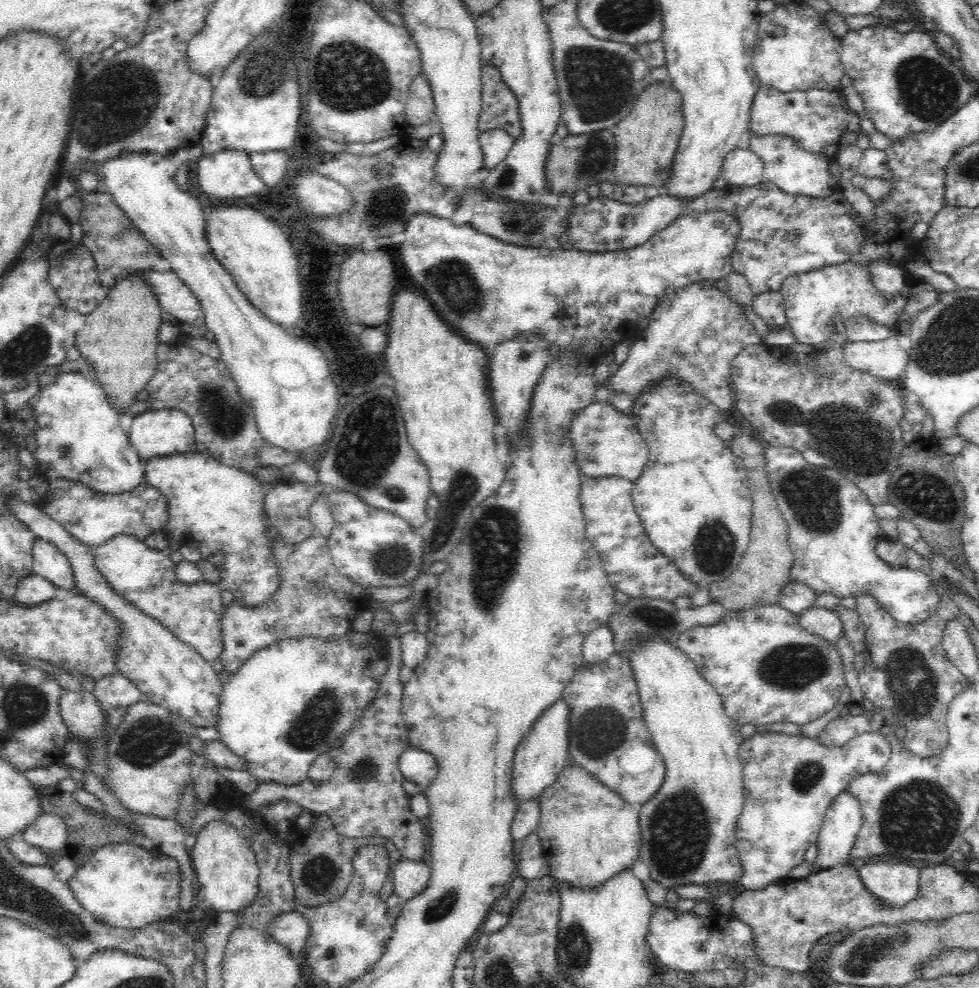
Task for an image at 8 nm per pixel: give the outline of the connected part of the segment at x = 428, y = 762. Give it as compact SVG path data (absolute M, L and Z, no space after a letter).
M409 747L400 757L399 769L404 780L416 783L424 789L436 778L438 767L435 756Z

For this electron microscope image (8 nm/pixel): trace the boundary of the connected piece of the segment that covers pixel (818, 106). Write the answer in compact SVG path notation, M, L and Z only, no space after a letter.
M761 85L756 90L754 100L752 100L748 130L750 130L750 133L758 136L791 136L804 150L826 155L825 148L829 144L836 146L836 152L848 145L856 145L859 132L861 131L860 121L860 115L848 108L842 88L831 91L814 89L811 91L790 91L783 93Z

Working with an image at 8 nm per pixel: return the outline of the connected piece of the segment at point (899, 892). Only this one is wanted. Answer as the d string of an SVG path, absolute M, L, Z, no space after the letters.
M867 862L858 872L867 891L882 904L900 908L918 896L920 865L917 863Z

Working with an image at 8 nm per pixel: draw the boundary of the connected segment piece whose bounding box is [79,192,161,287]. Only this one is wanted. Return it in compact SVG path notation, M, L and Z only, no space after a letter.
M83 193L83 201L84 209L79 219L79 224L84 229L81 243L92 253L100 284L113 287L124 277L144 270L150 271L155 266L161 258L158 249L130 223L110 194Z

